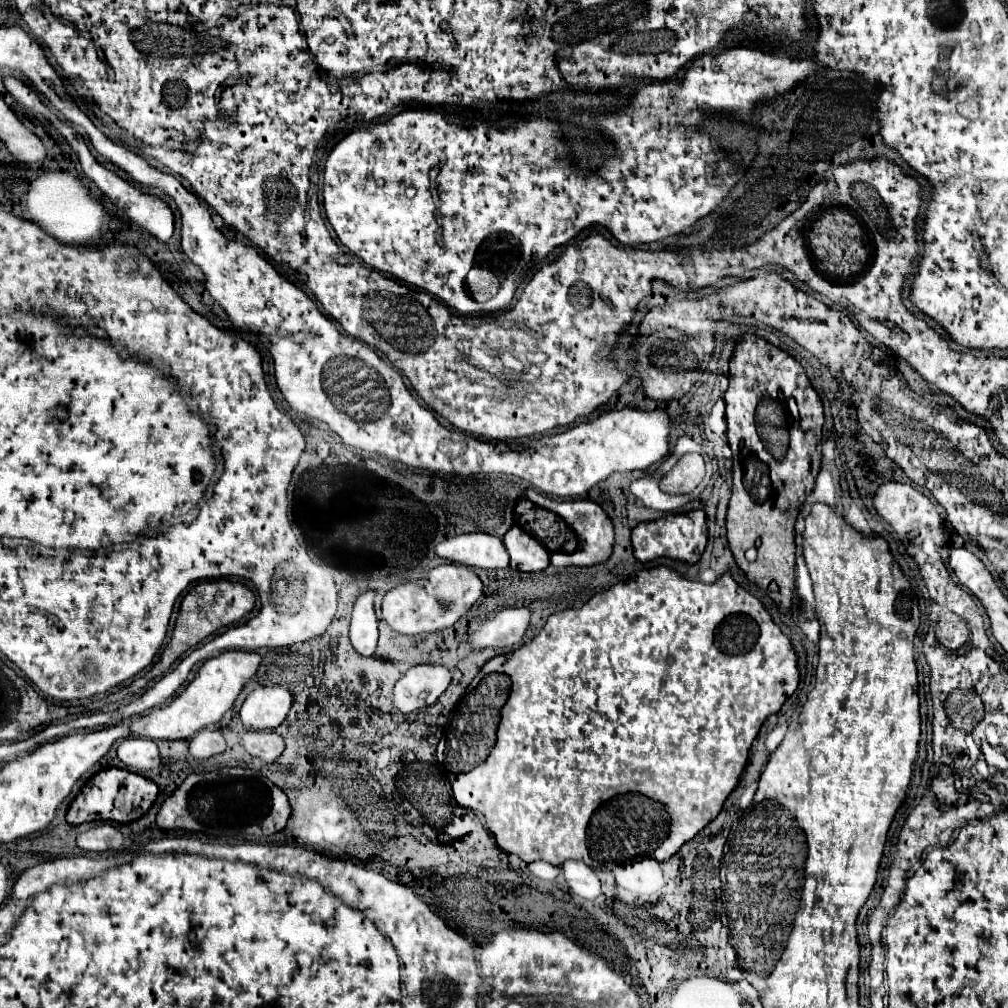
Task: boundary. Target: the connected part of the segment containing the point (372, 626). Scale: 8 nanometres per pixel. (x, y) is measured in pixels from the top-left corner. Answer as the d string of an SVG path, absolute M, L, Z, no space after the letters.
M369 590L361 594L353 606L349 638L353 648L363 656L373 656L377 648L377 618L373 610L375 592Z

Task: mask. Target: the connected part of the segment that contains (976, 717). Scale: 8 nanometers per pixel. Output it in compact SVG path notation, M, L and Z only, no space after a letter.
M955 690L947 696L945 712L957 730L969 734L983 720L983 702L979 696L981 692L973 690Z

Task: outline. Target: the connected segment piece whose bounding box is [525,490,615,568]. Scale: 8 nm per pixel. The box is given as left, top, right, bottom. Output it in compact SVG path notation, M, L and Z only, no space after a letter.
M527 490L525 498L535 502L535 506L543 506L545 510L551 510L555 514L559 514L577 534L577 550L573 554L551 554L551 564L557 568L567 568L567 566L595 566L605 562L611 552L613 552L613 524L611 518L605 514L605 510L591 502L591 500L567 500L567 502L559 502L559 500L551 500L535 490Z

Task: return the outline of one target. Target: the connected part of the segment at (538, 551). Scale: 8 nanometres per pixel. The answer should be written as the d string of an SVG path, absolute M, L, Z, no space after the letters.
M513 526L505 538L503 544L511 556L511 568L519 572L539 572L549 566L549 554L547 548L537 542L531 534L523 532L521 528Z

